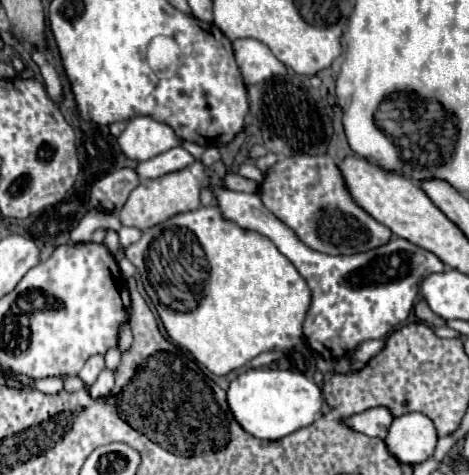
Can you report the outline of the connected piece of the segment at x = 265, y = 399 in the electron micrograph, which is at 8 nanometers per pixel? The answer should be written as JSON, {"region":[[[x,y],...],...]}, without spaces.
{"region":[[[247,369],[237,375],[227,389],[227,403],[237,423],[253,437],[263,441],[283,439],[311,425],[321,413],[321,389],[303,373],[281,369]]]}

